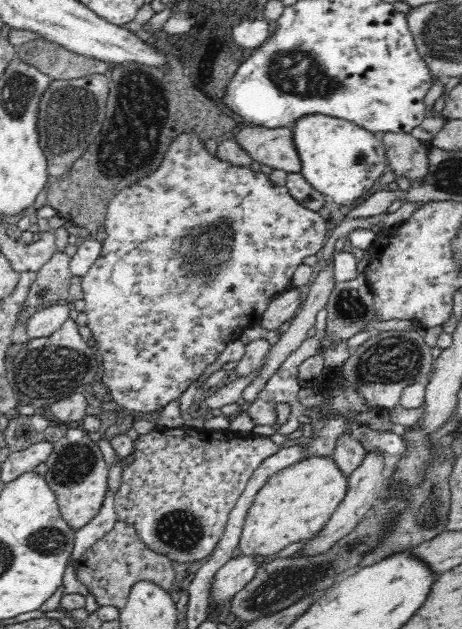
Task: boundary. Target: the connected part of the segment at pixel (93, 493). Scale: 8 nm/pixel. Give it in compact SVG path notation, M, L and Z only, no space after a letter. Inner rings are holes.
M78 424L64 428L62 438L53 442L52 454L45 460L47 472L43 476L56 493L56 501L62 519L74 530L81 529L92 521L102 508L108 489L108 470L98 443L92 440L88 431Z

